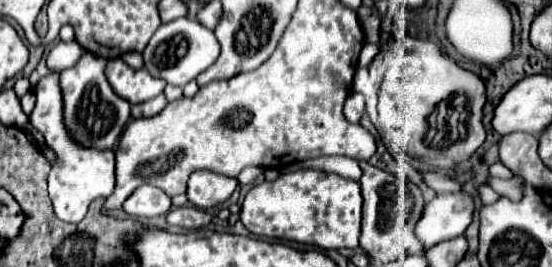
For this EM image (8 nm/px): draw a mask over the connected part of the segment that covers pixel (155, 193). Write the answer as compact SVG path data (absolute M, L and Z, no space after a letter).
M144 184L140 188L136 188L124 202L124 212L132 214L132 216L142 216L142 218L154 218L154 216L162 216L170 210L172 202L170 198L156 186Z

